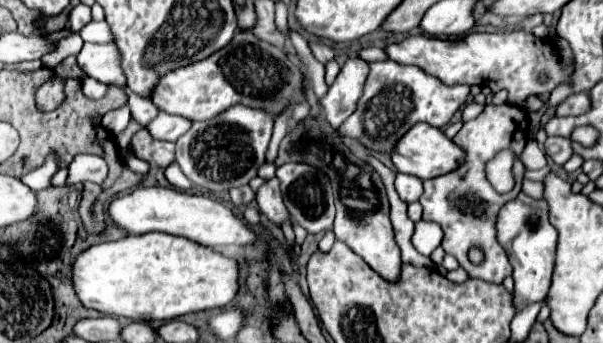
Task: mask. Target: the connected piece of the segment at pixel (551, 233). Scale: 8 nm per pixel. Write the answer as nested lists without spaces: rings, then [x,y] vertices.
[[[523,191],[509,203],[503,205],[497,223],[497,237],[507,251],[509,263],[513,267],[515,295],[513,303],[517,309],[527,307],[529,303],[541,301],[547,297],[551,287],[555,247],[557,247],[557,229],[549,223],[549,205],[545,199],[533,199]]]

